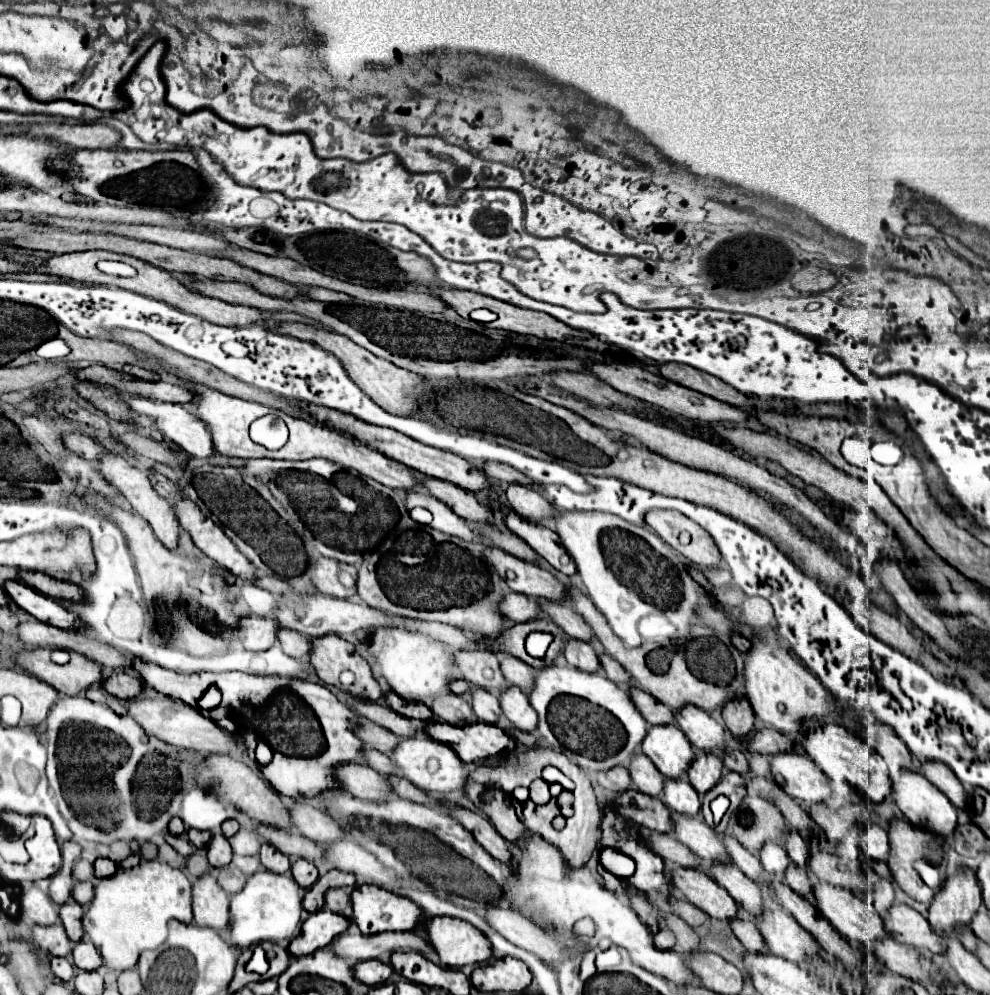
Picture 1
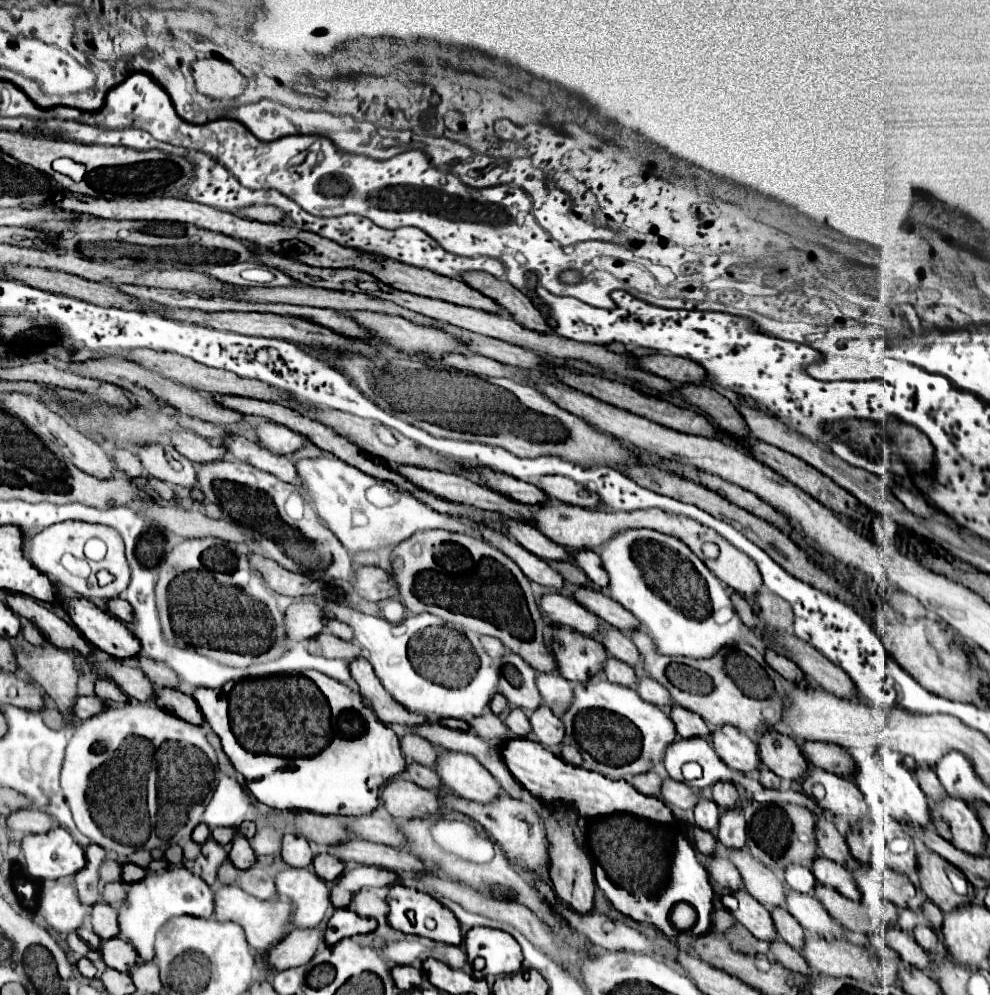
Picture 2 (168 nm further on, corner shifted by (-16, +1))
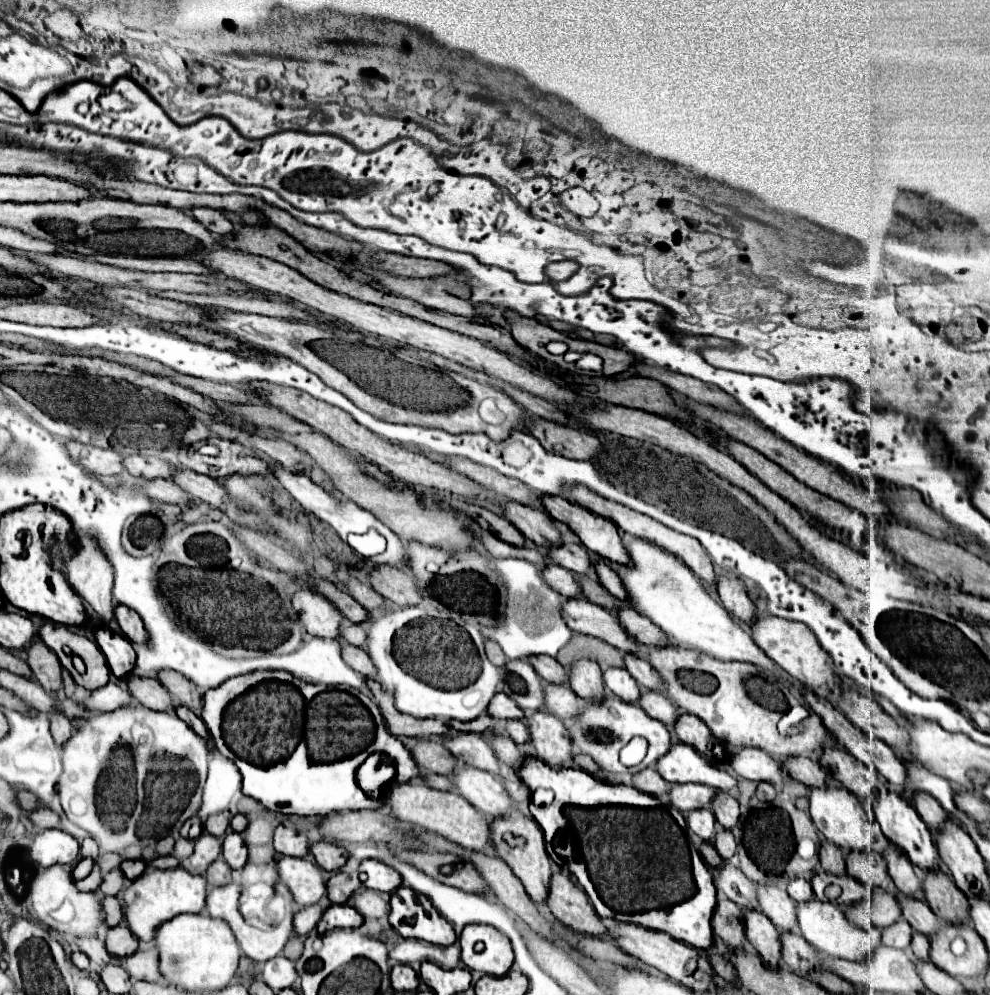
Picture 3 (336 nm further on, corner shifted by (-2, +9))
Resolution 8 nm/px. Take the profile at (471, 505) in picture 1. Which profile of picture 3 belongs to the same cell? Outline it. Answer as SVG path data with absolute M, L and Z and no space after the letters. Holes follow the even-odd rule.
M562 543L556 549L546 549L552 563L558 563L564 569L570 569L574 573L590 573L590 557L584 547L574 543Z

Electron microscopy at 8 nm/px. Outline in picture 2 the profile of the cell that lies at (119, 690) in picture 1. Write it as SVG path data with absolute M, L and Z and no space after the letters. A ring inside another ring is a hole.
M162 689L158 691L156 695L156 703L168 711L168 713L174 713L178 717L182 717L184 721L188 723L194 723L194 725L202 725L204 723L204 715L200 713L200 707L196 705L196 701L180 691L174 691L174 689Z

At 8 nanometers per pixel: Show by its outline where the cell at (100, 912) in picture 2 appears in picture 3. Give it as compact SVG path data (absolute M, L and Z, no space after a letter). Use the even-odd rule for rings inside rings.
M104 897L102 899L102 911L104 911L104 923L108 927L116 927L122 921L122 901L120 901L120 897Z

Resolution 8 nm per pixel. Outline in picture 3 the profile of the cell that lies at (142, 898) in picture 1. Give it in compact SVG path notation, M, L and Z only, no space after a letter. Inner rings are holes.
M150 865L146 871L134 879L122 893L124 901L124 917L138 941L152 941L154 929L182 913L202 913L206 899L206 879L200 875L192 875L182 867L176 869L152 869Z

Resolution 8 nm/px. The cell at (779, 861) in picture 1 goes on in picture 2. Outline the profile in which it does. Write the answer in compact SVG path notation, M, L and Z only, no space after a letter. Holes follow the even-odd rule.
M790 865L786 869L786 883L790 885L790 889L798 891L798 893L812 893L816 887L816 877L812 875L812 871L808 871L806 867L800 865Z

